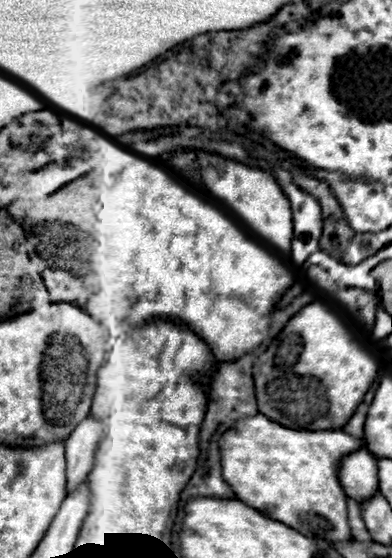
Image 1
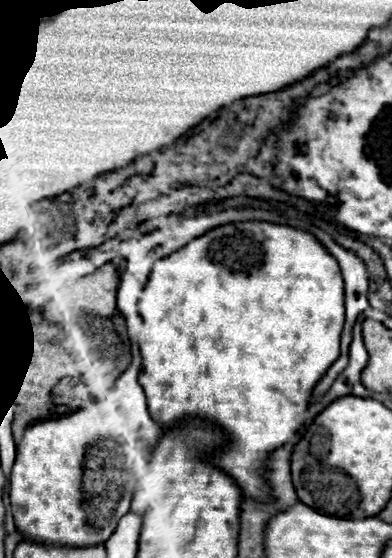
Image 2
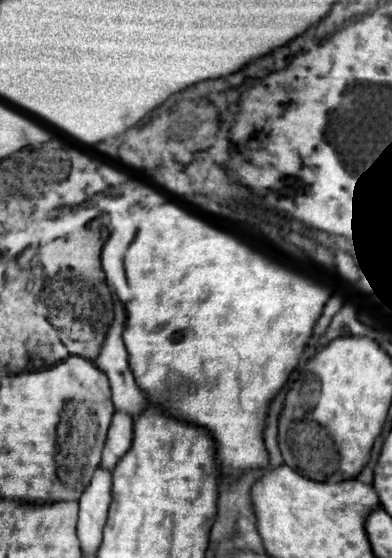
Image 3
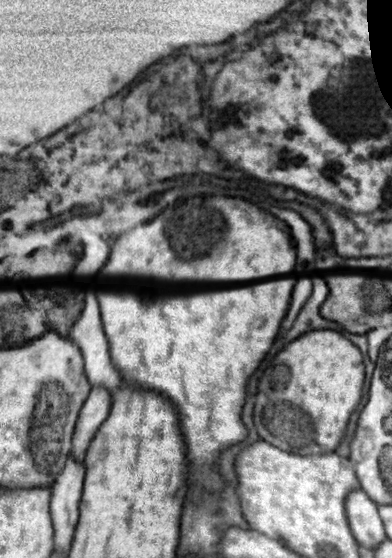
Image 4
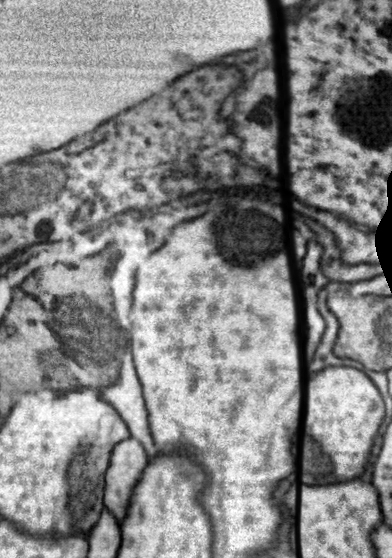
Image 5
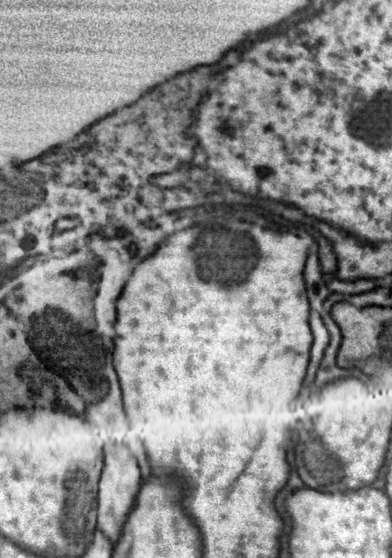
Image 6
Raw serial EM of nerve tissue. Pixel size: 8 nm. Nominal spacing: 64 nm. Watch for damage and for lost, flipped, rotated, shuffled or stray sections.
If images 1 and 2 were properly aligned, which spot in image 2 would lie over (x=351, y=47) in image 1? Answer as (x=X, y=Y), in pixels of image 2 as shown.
(x=387, y=109)

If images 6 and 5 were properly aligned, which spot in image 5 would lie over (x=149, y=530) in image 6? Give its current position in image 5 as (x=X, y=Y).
(x=158, y=522)

